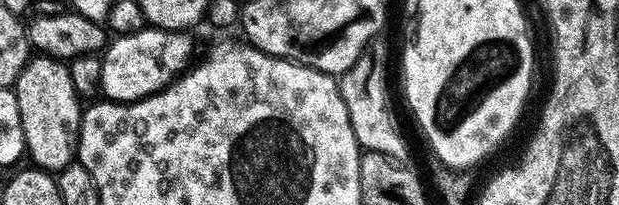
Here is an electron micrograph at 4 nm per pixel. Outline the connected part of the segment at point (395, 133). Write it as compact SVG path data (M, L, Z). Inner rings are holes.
M375 48L367 49L341 75L340 85L344 104L348 108L348 120L352 120L352 132L356 132L356 140L363 151L380 152L393 158L396 162L405 163L406 138L398 127L398 118L390 107L390 90L386 87L386 58Z

